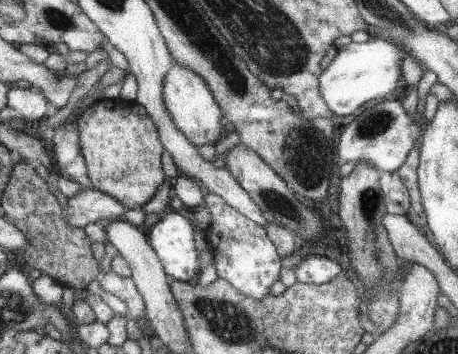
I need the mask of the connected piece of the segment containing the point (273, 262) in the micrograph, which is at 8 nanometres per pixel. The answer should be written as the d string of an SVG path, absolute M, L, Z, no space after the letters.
M205 193L202 206L211 214L211 223L203 232L207 248L212 253L212 264L215 266L217 277L228 281L239 293L251 299L260 300L269 294L271 284L278 280L282 270L281 258L275 249L274 242L266 236L266 230L231 209L231 206L215 194Z

